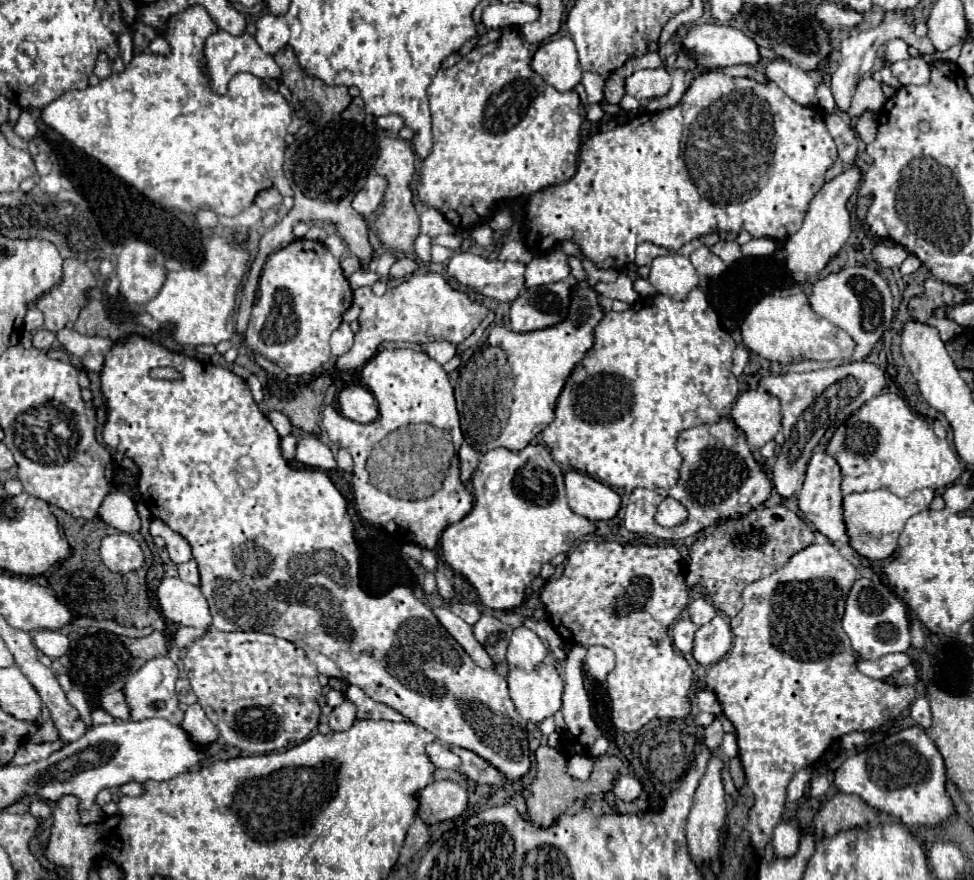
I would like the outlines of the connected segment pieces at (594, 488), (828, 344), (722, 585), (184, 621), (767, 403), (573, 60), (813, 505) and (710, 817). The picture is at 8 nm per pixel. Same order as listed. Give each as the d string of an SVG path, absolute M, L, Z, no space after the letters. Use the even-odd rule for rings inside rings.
M568 470L564 478L568 504L576 514L588 520L610 520L620 510L620 496L610 486L576 470Z
M792 288L780 296L760 298L750 314L744 318L740 332L746 348L762 358L782 364L794 364L802 358L844 360L850 358L854 352L854 340L844 330L836 328L820 314L816 314L808 304L808 296L802 292L802 288Z
M760 506L742 516L740 520L728 520L718 524L712 532L698 536L690 548L690 566L686 570L686 584L702 584L716 610L734 618L744 606L740 596L742 590L782 568L796 552L814 544L814 530L796 512L778 506ZM738 592L738 602L736 602Z
M164 578L158 586L160 610L176 626L208 628L212 624L208 602L200 586L182 582L180 578Z
M760 388L744 392L732 408L730 418L746 432L752 448L762 448L782 430L780 400Z
M570 36L544 42L532 58L532 70L544 78L546 84L560 92L574 90L580 82L582 68L578 62L578 52Z
M816 452L806 468L804 474L804 484L802 490L798 494L798 506L804 512L806 520L810 520L818 532L822 532L828 540L832 542L842 542L848 544L848 536L846 536L846 526L842 520L842 494L840 494L840 466L838 462L828 456L826 452Z
M714 756L706 768L704 778L698 784L698 790L694 794L694 804L686 822L686 838L688 838L688 850L692 854L692 860L696 864L708 862L710 858L714 858L718 854L718 840L720 840L720 830L724 826L724 818L726 818L726 802L724 802L724 784L720 778L720 770L722 770L722 760L718 756Z

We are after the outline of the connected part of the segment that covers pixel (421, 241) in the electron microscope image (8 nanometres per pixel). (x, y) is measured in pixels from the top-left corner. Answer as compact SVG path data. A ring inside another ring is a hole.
M418 236L416 238L414 250L416 250L416 256L422 262L430 262L430 246L432 246L432 238L430 236Z

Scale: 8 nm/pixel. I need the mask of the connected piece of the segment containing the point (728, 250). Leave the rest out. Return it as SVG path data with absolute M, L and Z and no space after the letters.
M718 242L716 246L710 248L716 256L720 256L726 264L732 264L736 262L738 258L742 258L742 252L740 252L740 244L738 242Z

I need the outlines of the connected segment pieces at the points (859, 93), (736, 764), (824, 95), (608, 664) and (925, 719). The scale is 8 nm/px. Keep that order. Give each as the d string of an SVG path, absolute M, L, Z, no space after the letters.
M864 76L856 88L856 94L852 98L852 106L848 110L848 116L852 118L852 122L856 122L856 118L864 112L864 110L874 110L880 112L882 106L886 102L886 96L882 94L880 84L872 78L872 76Z
M732 758L730 760L730 776L734 780L734 786L736 788L742 788L746 784L746 778L744 778L744 770L742 770L742 764L738 758Z
M821 83L817 87L816 96L819 101L819 105L827 111L829 114L832 114L836 110L836 104L834 102L834 98L832 96L832 93L830 91L830 88L825 85L824 83Z
M592 646L586 654L586 666L590 668L590 674L598 680L604 680L608 672L614 668L614 652L604 646Z
M926 696L918 698L918 700L912 704L910 716L912 716L912 720L914 720L920 728L924 728L924 730L930 728L930 724L932 724L932 714L930 714L930 704L928 704L928 698L926 698Z

